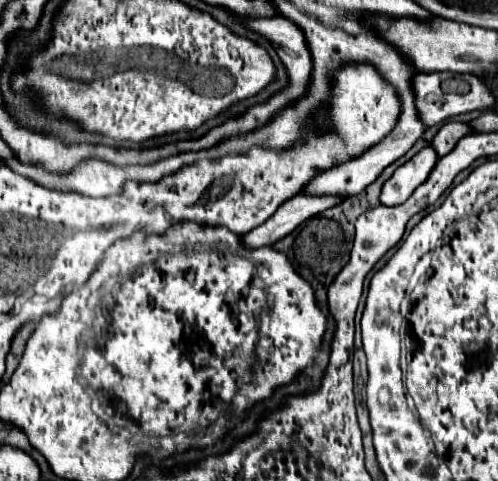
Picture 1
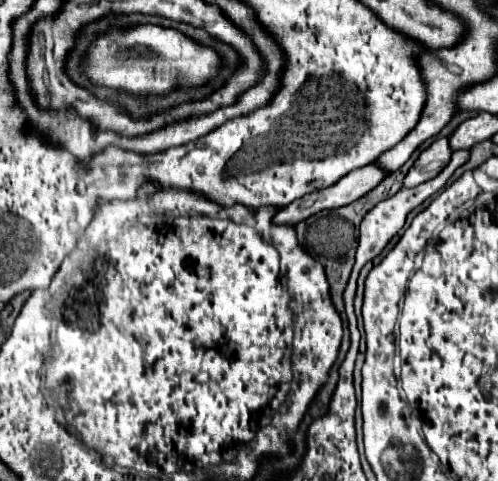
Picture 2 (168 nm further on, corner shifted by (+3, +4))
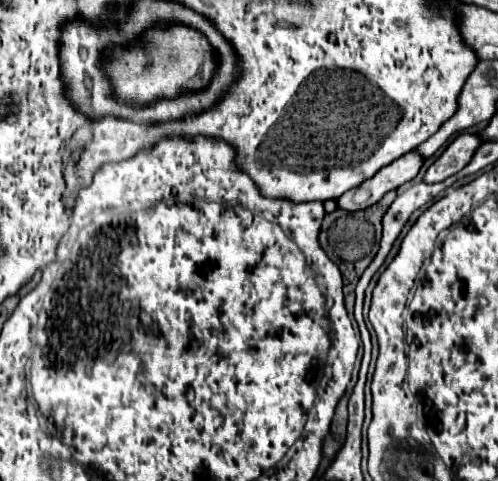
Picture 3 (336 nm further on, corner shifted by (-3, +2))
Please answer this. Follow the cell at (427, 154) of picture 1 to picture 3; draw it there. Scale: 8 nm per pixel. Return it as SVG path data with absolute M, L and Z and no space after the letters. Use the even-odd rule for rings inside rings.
M460 134L450 142L450 146L444 150L444 154L428 168L424 182L442 182L448 176L460 172L476 154L482 140L476 134Z

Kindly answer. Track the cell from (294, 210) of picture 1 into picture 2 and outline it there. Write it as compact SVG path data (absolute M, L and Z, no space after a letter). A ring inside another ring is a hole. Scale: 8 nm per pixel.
M364 166L364 168L352 170L350 174L342 176L334 186L316 190L314 194L306 194L306 198L298 198L298 202L292 202L290 206L278 210L272 218L272 222L292 226L320 210L346 206L346 204L362 198L366 192L370 192L384 176L386 174L376 166Z

